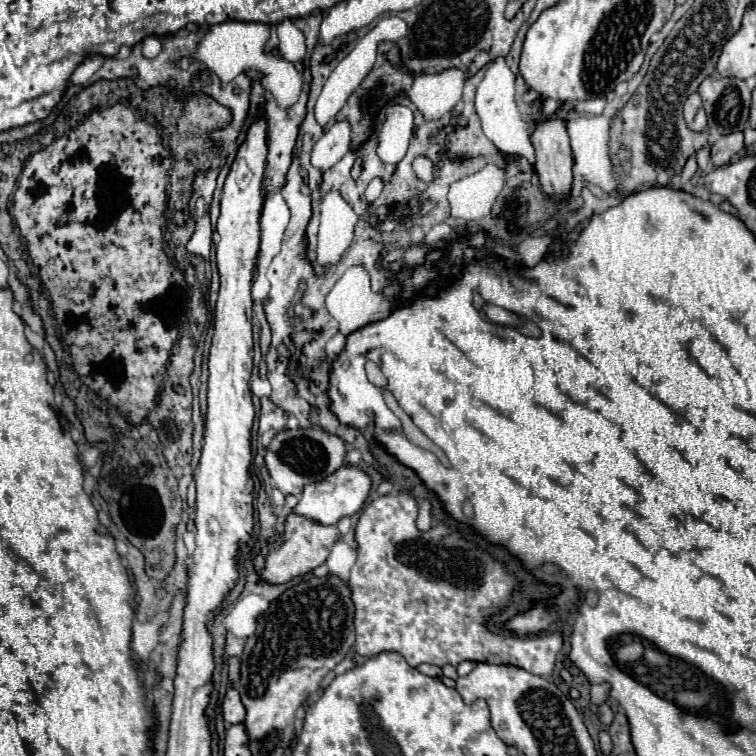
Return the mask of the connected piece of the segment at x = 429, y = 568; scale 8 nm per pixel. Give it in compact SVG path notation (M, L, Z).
M410 493L382 495L372 499L356 523L356 543L358 559L350 571L348 587L352 591L352 603L356 607L354 627L356 643L354 649L362 657L374 657L382 651L396 651L404 659L418 667L420 663L432 665L458 665L464 659L496 665L516 665L534 675L548 677L554 669L556 655L562 649L562 635L528 635L528 637L502 637L490 633L484 627L484 619L490 611L498 611L508 603L508 597L516 585L514 577L496 563L486 551L474 547L474 543L464 541L456 531L446 525L436 525L428 533L416 529L418 505Z

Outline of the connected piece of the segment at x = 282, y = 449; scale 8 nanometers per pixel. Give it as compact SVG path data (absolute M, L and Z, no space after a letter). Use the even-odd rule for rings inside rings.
M312 427L310 435L304 429L296 431L280 431L276 437L272 437L268 449L266 449L266 467L270 477L274 479L276 487L284 495L300 495L306 483L316 483L332 475L338 467L344 465L344 455L346 455L346 443L336 437L328 435L326 431Z

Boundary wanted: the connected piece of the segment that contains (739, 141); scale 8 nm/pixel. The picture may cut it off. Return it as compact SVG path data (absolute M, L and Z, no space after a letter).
M734 131L730 135L722 135L712 147L712 163L714 163L714 167L726 165L742 149L744 149L744 133L742 131Z

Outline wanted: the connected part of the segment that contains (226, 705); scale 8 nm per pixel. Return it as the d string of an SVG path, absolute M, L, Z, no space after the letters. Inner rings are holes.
M228 689L224 701L222 701L222 717L226 723L242 723L246 717L246 709L240 701L240 695L236 689Z

